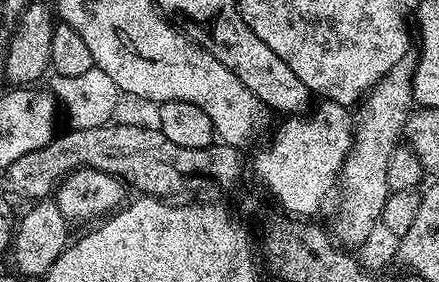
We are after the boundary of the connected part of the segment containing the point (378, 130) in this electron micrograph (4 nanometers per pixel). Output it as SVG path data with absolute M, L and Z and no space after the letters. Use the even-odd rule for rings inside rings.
M409 51L406 55L402 55L402 59L398 59L398 63L394 63L394 67L390 67L390 71L378 82L376 86L373 87L372 92L367 94L363 98L362 106L364 105L364 110L361 111L360 117L355 118L354 121L354 132L352 134L352 150L346 155L346 159L342 163L342 167L340 168L340 176L338 178L338 194L340 193L340 206L336 209L336 218L332 221L332 229L330 228L330 233L333 238L341 246L344 247L352 247L348 245L353 245L353 247L359 247L363 241L366 239L370 231L374 229L374 227L378 224L380 220L380 215L382 213L382 207L386 207L386 199L389 195L389 187L386 183L386 167L390 163L390 155L393 151L396 150L396 146L401 144L402 138L404 136L404 128L406 127L406 123L408 122L408 116L412 114L412 110L414 108L414 102L412 100L412 76L414 75L414 71L416 70L416 58L417 54L415 52Z

